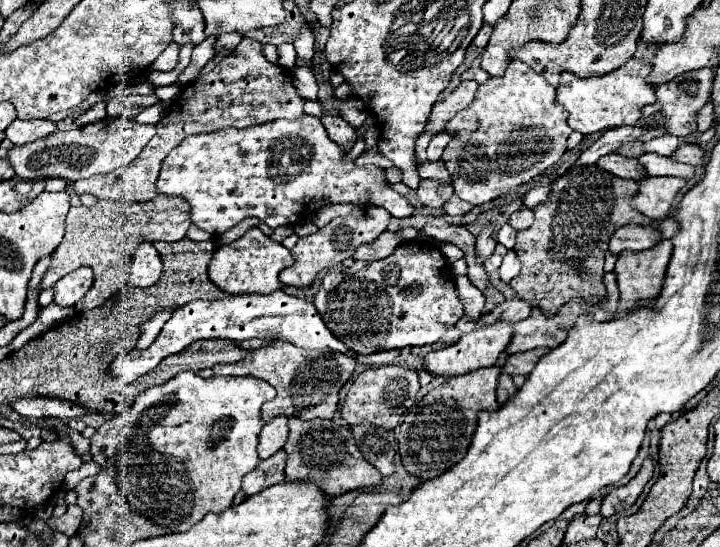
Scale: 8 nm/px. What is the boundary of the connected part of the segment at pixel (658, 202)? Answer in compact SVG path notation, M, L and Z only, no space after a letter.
M643 178L639 184L639 196L631 200L633 208L653 220L663 220L675 208L675 196L685 188L683 178Z

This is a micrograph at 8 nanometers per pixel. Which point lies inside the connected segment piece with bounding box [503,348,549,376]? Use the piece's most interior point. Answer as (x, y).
(523, 363)

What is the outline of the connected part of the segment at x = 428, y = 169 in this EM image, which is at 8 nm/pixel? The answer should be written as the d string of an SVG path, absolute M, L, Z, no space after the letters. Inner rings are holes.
M417 160L417 166L421 166L423 170L421 170L421 178L431 178L431 180L449 180L451 182L451 176L449 176L449 172L447 172L447 168L445 168L445 164L443 164L443 160L435 160L435 162L431 162L431 160L425 160L425 162L419 162Z

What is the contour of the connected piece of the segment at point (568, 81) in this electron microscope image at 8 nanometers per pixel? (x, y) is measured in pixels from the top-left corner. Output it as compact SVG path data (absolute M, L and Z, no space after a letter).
M631 58L623 68L619 68L619 72L611 72L611 76L601 78L595 76L595 80L579 80L579 76L563 72L557 86L557 102L563 104L565 110L569 112L571 128L579 130L585 136L609 128L635 126L637 120L641 118L641 108L657 100L655 84L647 82L649 74L651 64L637 58Z

